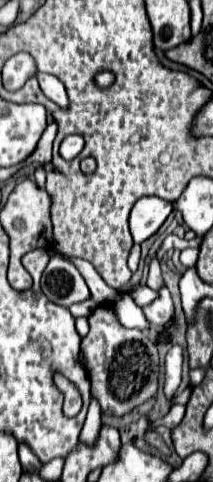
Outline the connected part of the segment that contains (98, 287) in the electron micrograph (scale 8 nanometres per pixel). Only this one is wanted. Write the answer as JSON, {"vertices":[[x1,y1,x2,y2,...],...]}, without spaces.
{"vertices":[[74,259,74,265,76,265,81,275,86,280,92,300,97,302,99,305,107,302,114,302,118,292,105,283,102,277,100,277,100,274,89,261]]}

